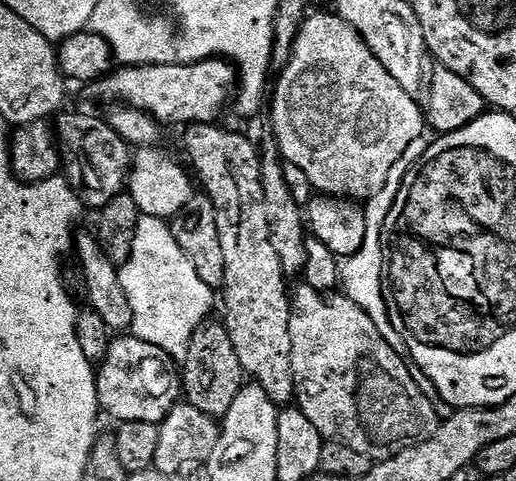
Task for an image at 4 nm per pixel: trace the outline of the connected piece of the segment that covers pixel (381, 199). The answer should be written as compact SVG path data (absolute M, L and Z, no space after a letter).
M403 170L392 171L386 185L382 185L382 189L373 199L367 200L364 207L366 241L362 241L362 249L358 249L358 253L347 256L343 260L340 268L340 283L343 294L347 295L350 301L354 301L354 305L358 305L366 312L370 321L374 321L374 325L382 333L382 337L395 348L401 346L400 334L398 329L394 329L394 325L390 321L388 303L384 299L384 226L386 225L386 217L396 200L396 195L400 191L400 183L403 179Z

